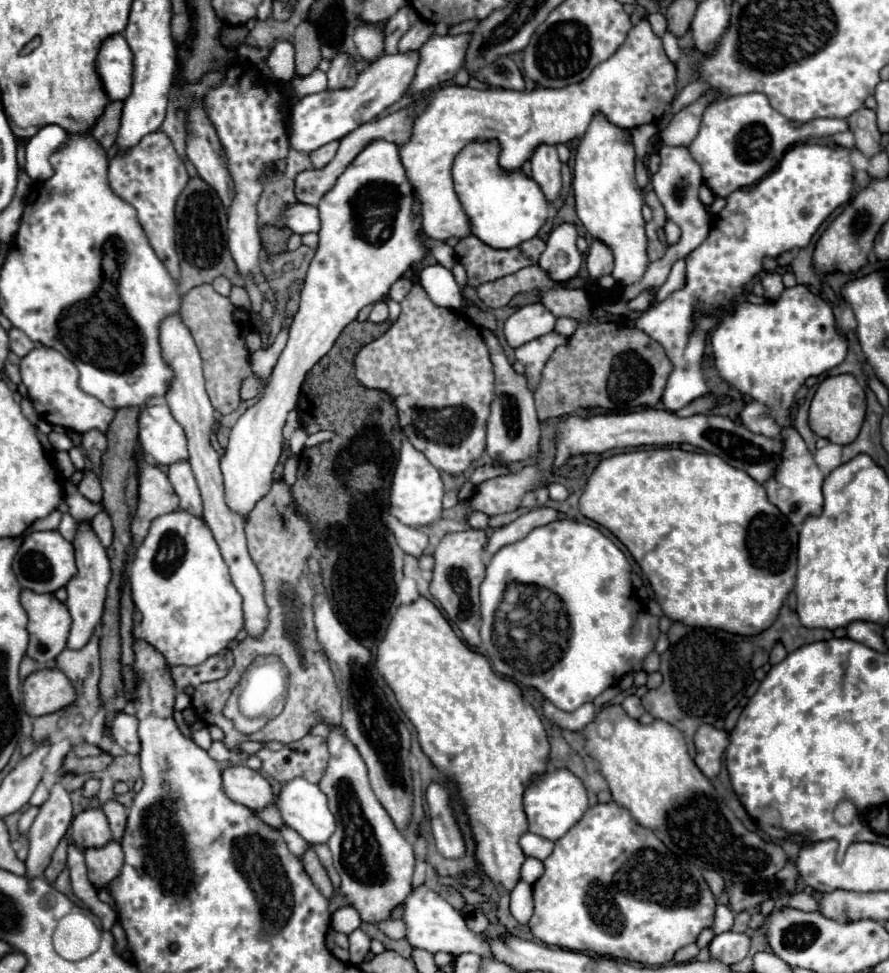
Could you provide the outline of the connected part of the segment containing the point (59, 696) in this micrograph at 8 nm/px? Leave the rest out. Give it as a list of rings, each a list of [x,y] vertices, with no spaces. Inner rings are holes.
[[[40,669],[22,683],[24,709],[30,717],[56,713],[76,699],[76,687],[58,669]]]

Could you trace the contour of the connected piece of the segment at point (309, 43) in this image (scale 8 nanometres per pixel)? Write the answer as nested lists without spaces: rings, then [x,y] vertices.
[[[304,21],[298,25],[294,35],[294,49],[296,49],[296,77],[308,77],[318,69],[320,63],[320,41],[316,37],[314,27]]]

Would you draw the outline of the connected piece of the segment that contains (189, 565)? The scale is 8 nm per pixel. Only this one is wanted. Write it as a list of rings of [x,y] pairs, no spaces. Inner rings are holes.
[[[182,509],[152,521],[146,539],[136,549],[130,583],[132,601],[140,613],[132,635],[160,651],[170,667],[204,663],[226,649],[244,625],[242,597],[230,581],[212,531],[202,519]]]

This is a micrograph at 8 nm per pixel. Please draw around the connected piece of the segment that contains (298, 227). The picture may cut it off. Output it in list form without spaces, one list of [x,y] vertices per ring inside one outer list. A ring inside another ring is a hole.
[[[296,203],[286,209],[286,223],[298,235],[320,231],[318,209],[312,205],[304,205],[304,203]]]

